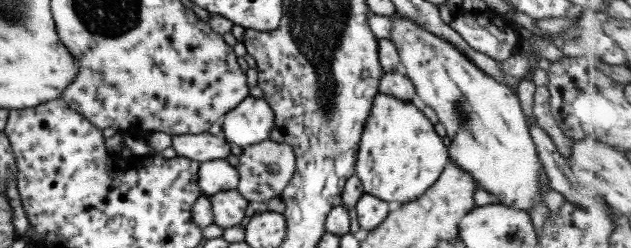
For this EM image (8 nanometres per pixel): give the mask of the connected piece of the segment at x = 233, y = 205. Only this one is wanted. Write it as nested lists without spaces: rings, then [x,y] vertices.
[[[235,189],[208,196],[208,202],[213,215],[212,224],[223,231],[241,223],[249,204]]]

